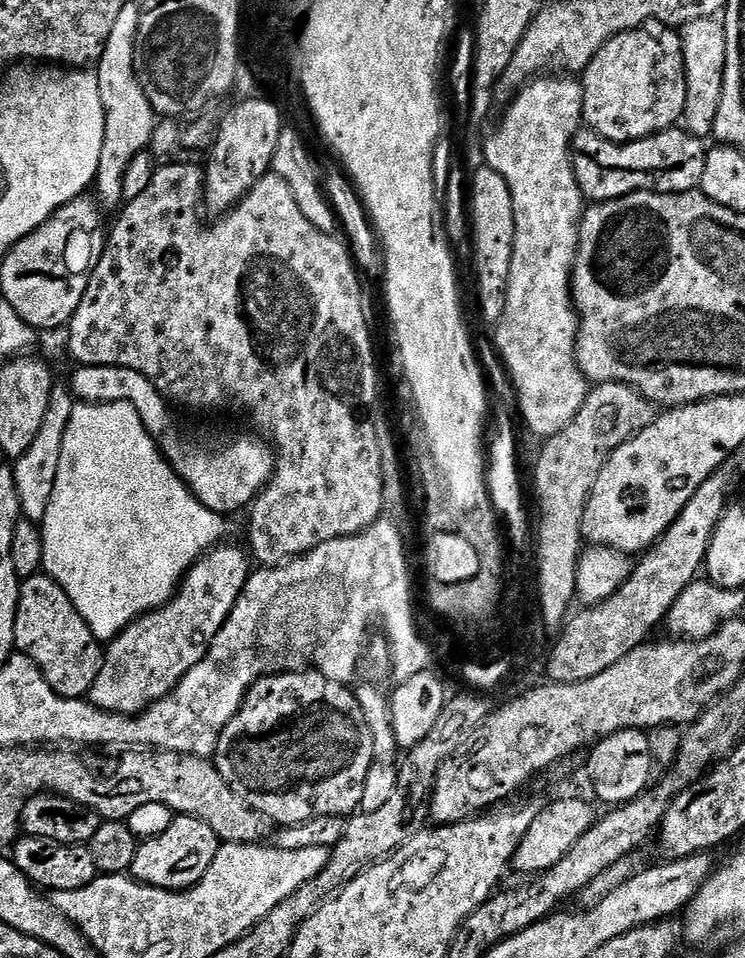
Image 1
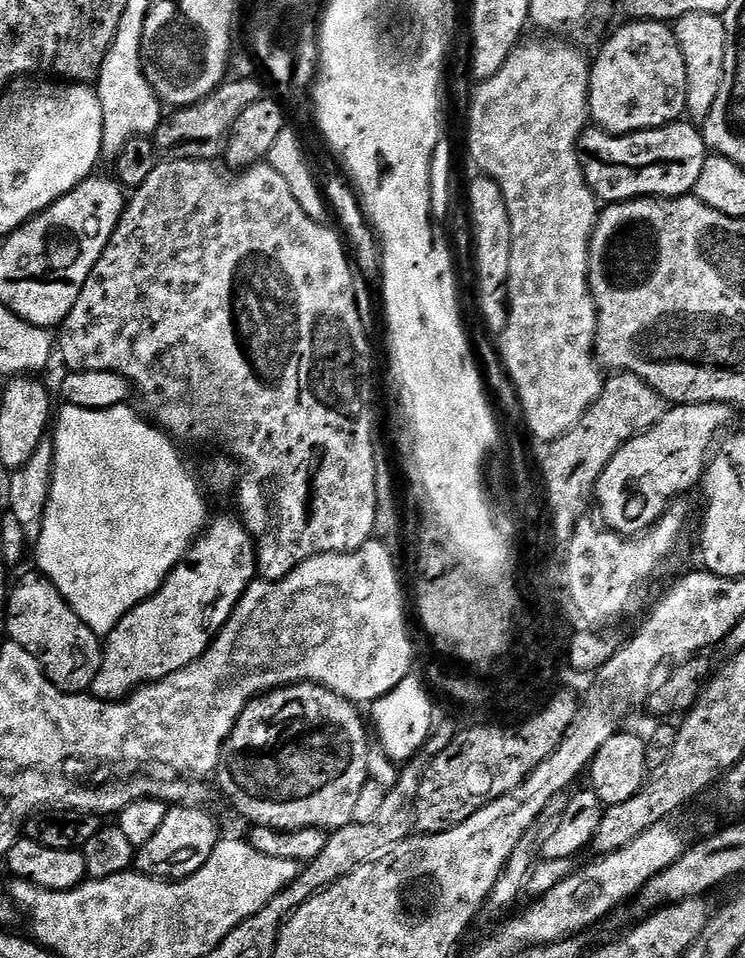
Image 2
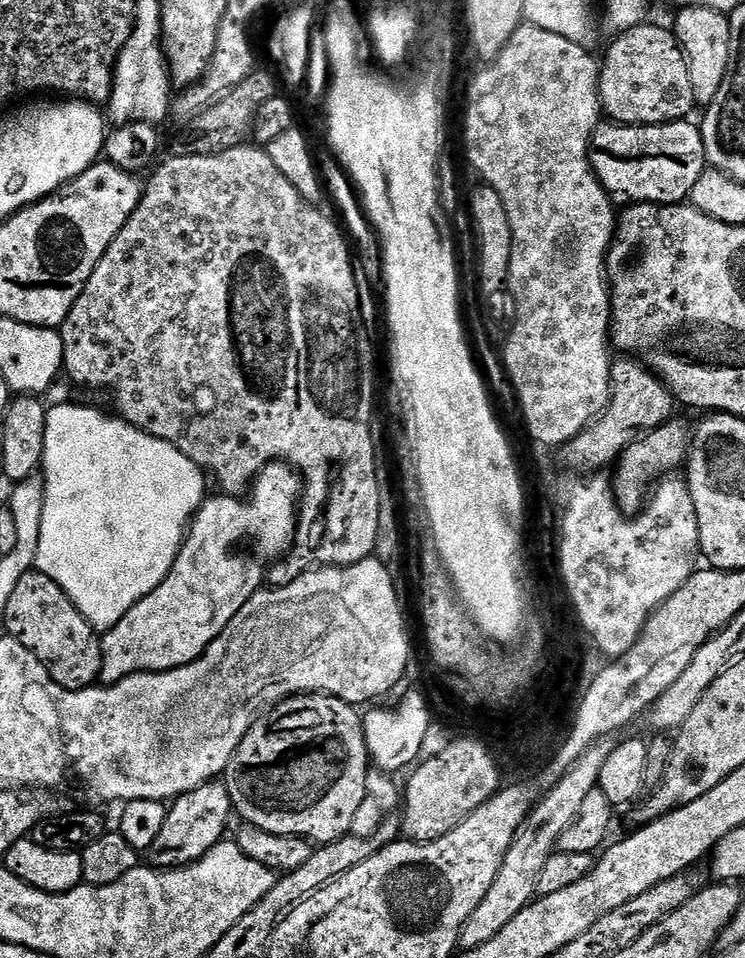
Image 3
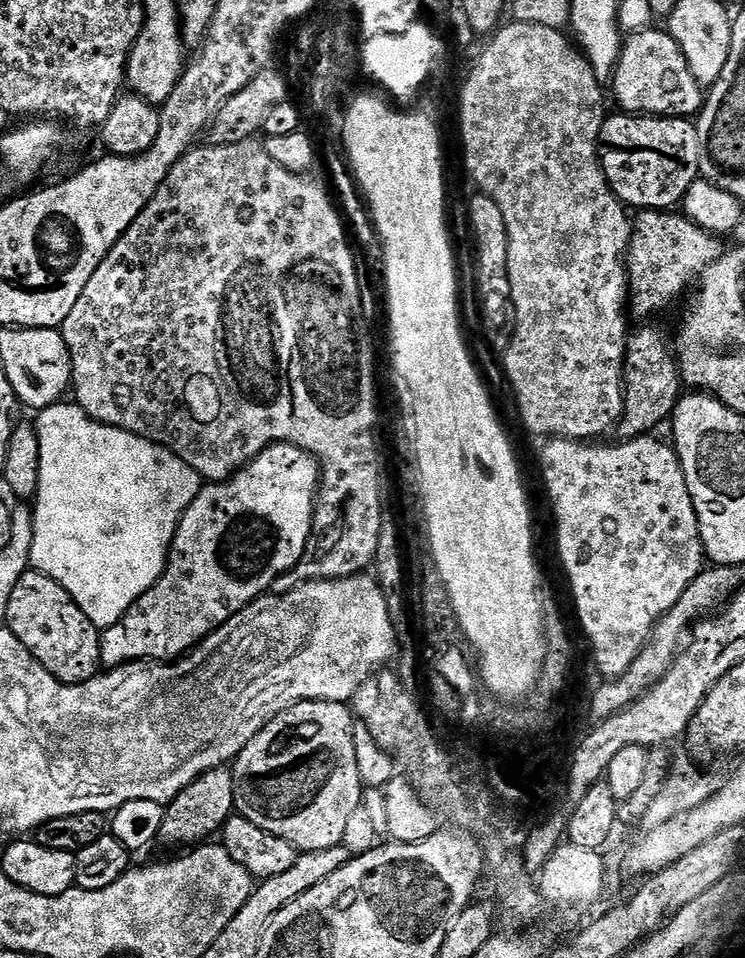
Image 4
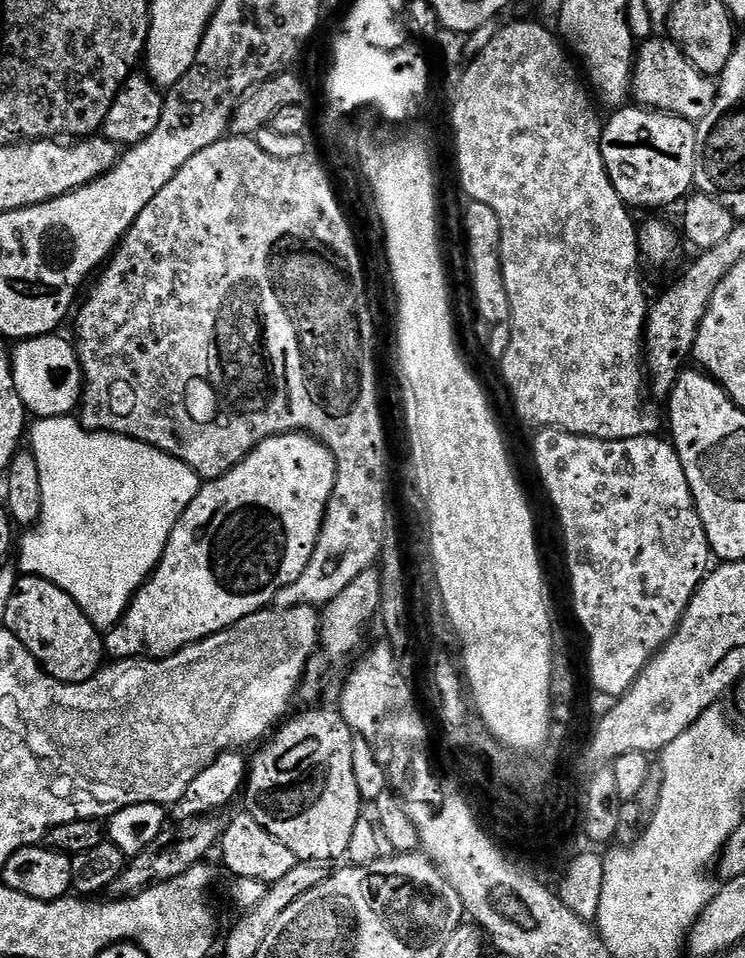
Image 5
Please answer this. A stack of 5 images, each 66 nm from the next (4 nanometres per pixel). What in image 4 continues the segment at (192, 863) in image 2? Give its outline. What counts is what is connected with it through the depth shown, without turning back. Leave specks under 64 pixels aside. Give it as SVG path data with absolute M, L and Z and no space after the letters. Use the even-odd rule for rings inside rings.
M229 767L204 772L190 786L184 787L174 799L168 801L164 810L159 843L176 846L194 846L205 841L212 832L224 826L235 811L233 774Z

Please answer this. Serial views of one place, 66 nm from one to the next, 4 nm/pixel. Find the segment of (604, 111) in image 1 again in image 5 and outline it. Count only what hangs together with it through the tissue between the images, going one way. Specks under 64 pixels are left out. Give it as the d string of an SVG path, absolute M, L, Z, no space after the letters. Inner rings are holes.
M652 36L639 45L630 88L633 99L636 98L641 107L679 116L695 124L708 116L717 94L717 83L701 73L681 47L666 36Z

